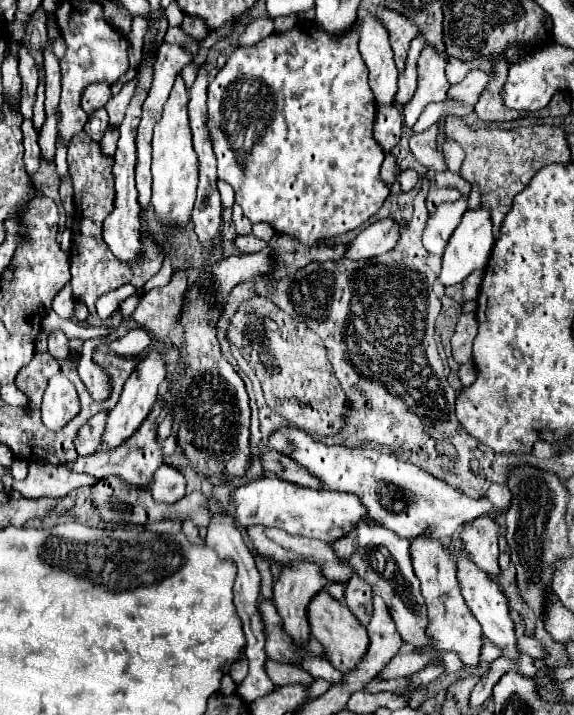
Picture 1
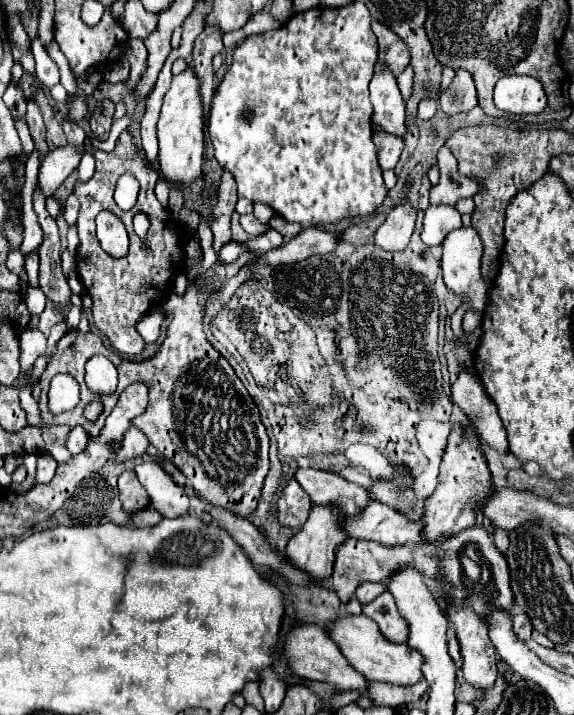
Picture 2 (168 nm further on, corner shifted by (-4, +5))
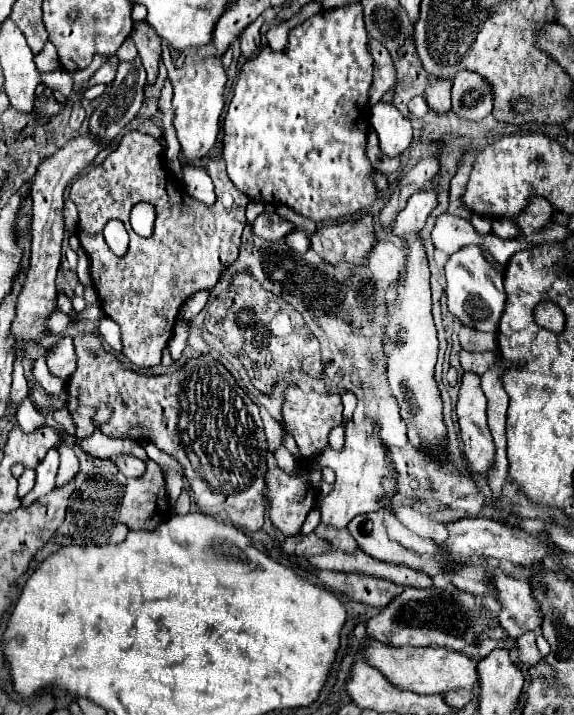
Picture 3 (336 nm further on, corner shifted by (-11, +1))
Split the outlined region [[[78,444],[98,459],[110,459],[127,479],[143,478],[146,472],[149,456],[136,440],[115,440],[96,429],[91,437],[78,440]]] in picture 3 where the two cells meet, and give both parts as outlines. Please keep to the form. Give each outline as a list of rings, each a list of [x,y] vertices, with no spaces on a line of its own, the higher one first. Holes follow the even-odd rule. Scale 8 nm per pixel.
[[[100,429],[94,430],[91,437],[78,440],[80,447],[88,454],[98,459],[110,459],[110,457],[118,456],[135,456],[144,461],[147,465],[149,456],[143,449],[142,443],[136,440],[115,440],[111,437],[103,436]]]
[[[135,456],[110,457],[110,461],[116,464],[116,468],[118,468],[120,473],[127,479],[143,478],[147,469],[144,461],[140,461],[140,459]]]

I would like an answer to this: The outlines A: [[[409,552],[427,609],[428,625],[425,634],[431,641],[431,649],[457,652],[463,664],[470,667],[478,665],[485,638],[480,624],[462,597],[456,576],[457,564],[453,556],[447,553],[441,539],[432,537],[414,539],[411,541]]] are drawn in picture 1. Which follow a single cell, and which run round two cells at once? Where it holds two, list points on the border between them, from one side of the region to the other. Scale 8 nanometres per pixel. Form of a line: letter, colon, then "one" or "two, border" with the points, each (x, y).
A: one

